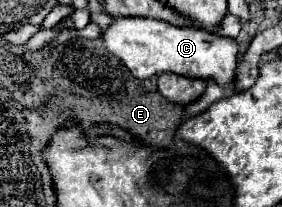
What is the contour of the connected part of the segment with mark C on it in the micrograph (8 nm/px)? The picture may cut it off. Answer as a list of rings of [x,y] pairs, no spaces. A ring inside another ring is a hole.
[[[124,16],[114,18],[108,28],[102,30],[100,36],[104,48],[120,58],[124,66],[132,72],[134,78],[146,80],[154,74],[180,74],[188,78],[212,78],[220,86],[232,84],[238,46],[232,38],[224,38],[218,34],[210,34],[192,26],[172,26],[162,20],[140,18],[140,16]]]

